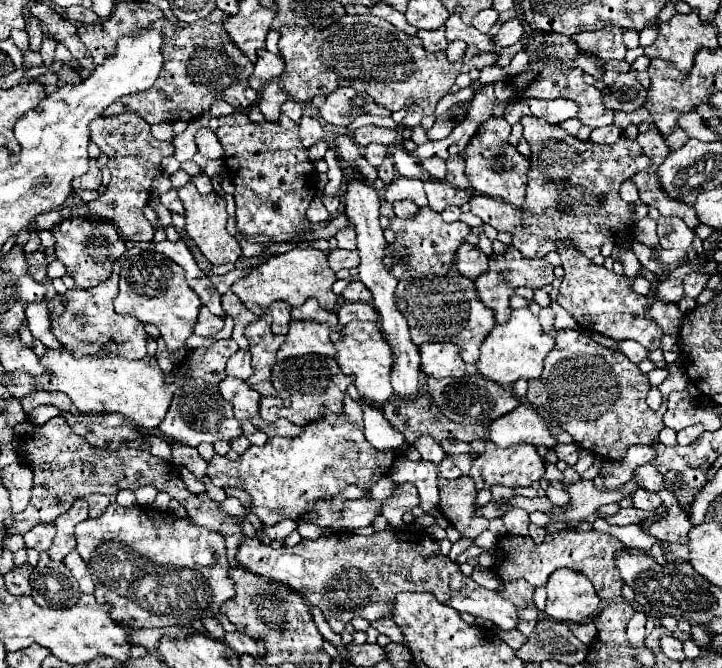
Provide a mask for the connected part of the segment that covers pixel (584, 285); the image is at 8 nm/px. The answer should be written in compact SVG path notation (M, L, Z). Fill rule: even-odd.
M559 245L557 253L561 255L563 269L565 269L565 277L563 277L559 295L557 295L557 303L569 315L573 315L573 319L583 329L603 333L615 341L633 339L641 343L647 351L659 349L663 333L659 327L655 327L653 321L645 317L649 309L647 297L633 293L631 279L595 265L591 259L585 259L577 249L573 249L573 245Z

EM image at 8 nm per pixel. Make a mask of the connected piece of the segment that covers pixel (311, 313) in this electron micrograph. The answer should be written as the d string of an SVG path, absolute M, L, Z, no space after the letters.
M309 299L301 307L293 307L291 317L293 319L309 319L309 321L317 321L317 323L327 323L331 327L335 327L339 323L337 317L335 317L335 311L321 309L317 299Z

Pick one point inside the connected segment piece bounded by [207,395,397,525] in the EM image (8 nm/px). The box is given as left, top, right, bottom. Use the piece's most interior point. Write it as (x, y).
(285, 477)

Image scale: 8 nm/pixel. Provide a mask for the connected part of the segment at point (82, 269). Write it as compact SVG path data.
M71 217L52 229L55 237L55 255L59 261L65 263L67 275L73 277L79 287L93 287L105 281L111 273L115 259L119 259L125 251L125 241L119 237L117 227L105 219Z

